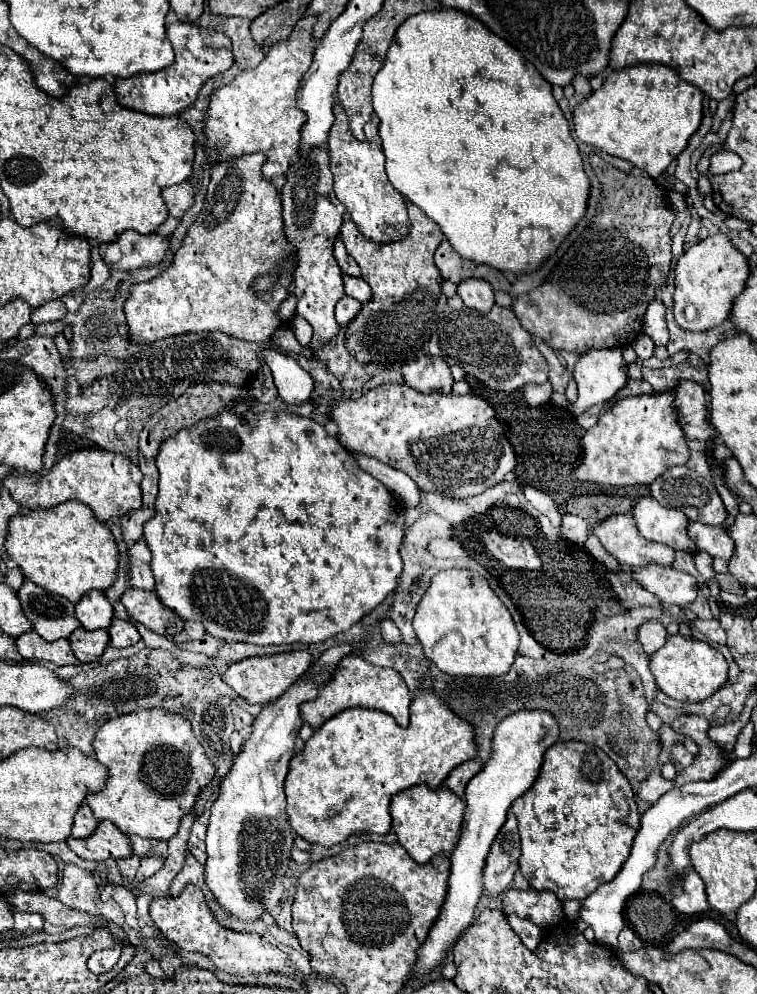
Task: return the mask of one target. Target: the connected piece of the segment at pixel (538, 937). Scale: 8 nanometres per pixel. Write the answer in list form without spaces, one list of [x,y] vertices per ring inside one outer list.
[[[508,916],[508,922],[510,922],[510,926],[514,928],[514,932],[520,936],[520,940],[524,942],[524,946],[528,950],[536,950],[536,946],[540,946],[540,942],[544,938],[542,928],[538,928],[530,920],[520,920],[516,916]]]

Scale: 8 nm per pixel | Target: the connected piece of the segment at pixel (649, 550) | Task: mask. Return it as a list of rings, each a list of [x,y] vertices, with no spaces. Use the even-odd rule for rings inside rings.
[[[614,514],[614,518],[590,526],[588,532],[600,538],[606,552],[621,566],[646,566],[650,562],[672,566],[674,562],[674,550],[670,550],[670,546],[650,542],[638,534],[632,514]]]

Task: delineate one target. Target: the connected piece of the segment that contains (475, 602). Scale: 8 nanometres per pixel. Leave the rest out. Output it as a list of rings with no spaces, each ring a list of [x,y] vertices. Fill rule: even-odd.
[[[444,570],[430,580],[414,616],[414,632],[422,644],[424,656],[450,676],[502,676],[510,670],[520,642],[508,608],[492,592],[488,582],[478,572],[470,570]]]

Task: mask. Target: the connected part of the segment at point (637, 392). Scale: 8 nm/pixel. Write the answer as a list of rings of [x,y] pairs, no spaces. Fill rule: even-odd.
[[[632,380],[619,390],[614,397],[613,401],[616,401],[620,398],[626,398],[626,396],[642,396],[642,394],[654,394],[652,386],[646,382],[646,380]]]

